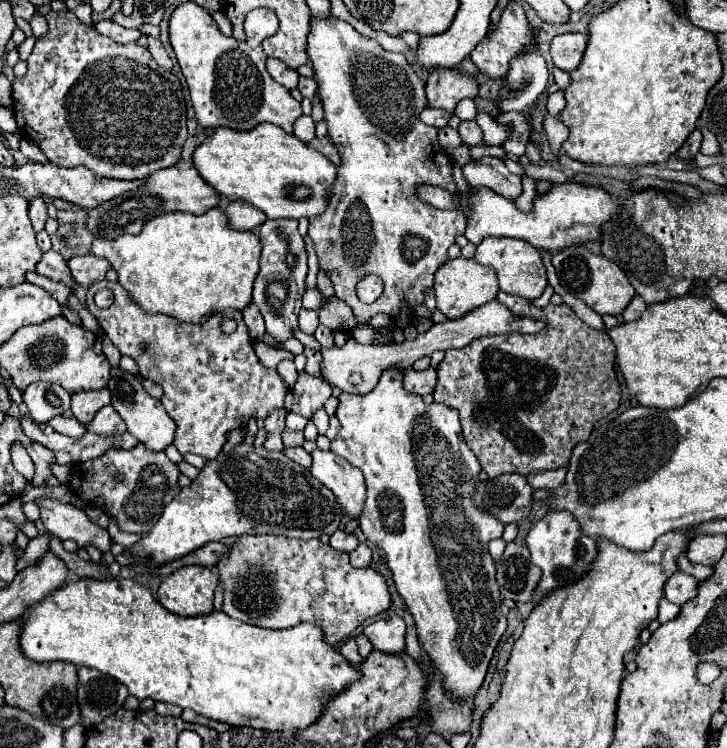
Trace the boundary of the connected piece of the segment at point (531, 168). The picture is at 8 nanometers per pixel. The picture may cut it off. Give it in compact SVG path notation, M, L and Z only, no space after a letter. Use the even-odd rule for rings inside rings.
M530 163L524 167L524 171L527 176L537 178L537 180L548 180L551 182L564 182L568 179L563 176L560 171L555 171L555 169L548 165L539 166L538 164Z

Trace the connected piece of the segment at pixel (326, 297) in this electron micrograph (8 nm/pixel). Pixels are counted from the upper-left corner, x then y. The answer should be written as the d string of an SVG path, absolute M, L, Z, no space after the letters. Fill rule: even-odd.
M325 272L317 274L317 290L323 294L323 306L327 306L335 292L333 292L333 286L331 286L331 282L329 282L329 278L327 278Z

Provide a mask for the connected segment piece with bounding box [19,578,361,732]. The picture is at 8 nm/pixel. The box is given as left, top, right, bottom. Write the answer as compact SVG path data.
M81 578L77 582L69 582L61 588L57 588L55 592L47 594L41 602L33 604L27 608L27 612L21 618L21 632L19 632L19 646L25 658L33 660L33 662L71 662L75 666L87 666L87 668L95 668L103 674L109 674L113 678L117 678L119 682L123 682L129 688L129 694L145 700L145 698L153 698L155 702L167 702L167 704L175 704L179 708L191 708L195 714L201 714L205 718L211 720L219 720L219 722L227 722L229 726L251 726L251 728L261 728L267 732L281 732L281 730L303 730L307 728L311 722L315 722L321 714L323 708L323 700L333 698L335 694L339 694L345 686L349 686L351 682L359 680L359 670L353 668L351 664L347 664L347 660L339 654L339 650L335 650L333 646L323 642L321 636L321 628L313 626L313 624L297 624L293 628L287 630L263 630L259 626L251 626L245 624L241 620L233 620L229 616L225 616L223 612L211 612L205 616L195 616L195 618L181 618L177 614L171 614L169 610L165 610L155 598L153 594L143 588L139 582L131 580L131 578L113 578L113 580L89 580L89 578Z

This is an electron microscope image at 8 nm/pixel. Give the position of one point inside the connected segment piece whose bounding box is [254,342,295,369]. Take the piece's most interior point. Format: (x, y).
(269, 356)

